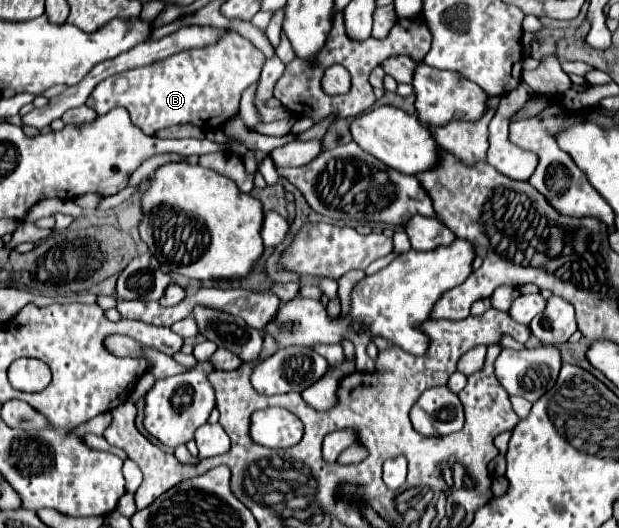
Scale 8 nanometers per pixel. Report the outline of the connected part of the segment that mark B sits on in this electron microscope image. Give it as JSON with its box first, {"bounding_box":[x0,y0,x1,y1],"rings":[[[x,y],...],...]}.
{"bounding_box":[86,31,262,135],"rings":[[[232,31],[214,45],[180,51],[148,67],[136,67],[104,79],[92,91],[86,105],[98,115],[104,115],[114,107],[126,107],[132,123],[148,135],[180,123],[194,123],[204,131],[220,129],[226,121],[238,115],[242,91],[258,79],[262,63],[262,51],[240,33]]]}

